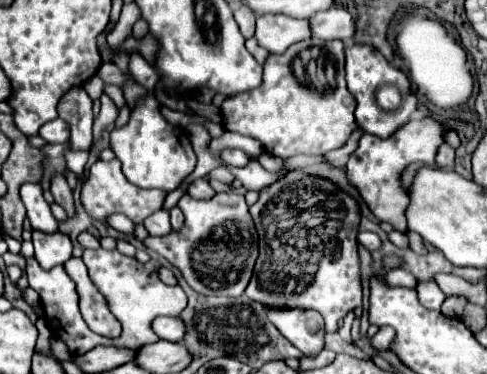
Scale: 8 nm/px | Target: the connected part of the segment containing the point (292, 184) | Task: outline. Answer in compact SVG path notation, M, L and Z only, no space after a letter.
M289 171L277 183L265 187L259 193L259 201L249 207L249 211L259 235L259 257L245 295L267 309L319 311L323 315L325 332L336 332L339 320L355 307L361 307L361 273L355 239L361 215L357 201L325 179Z

